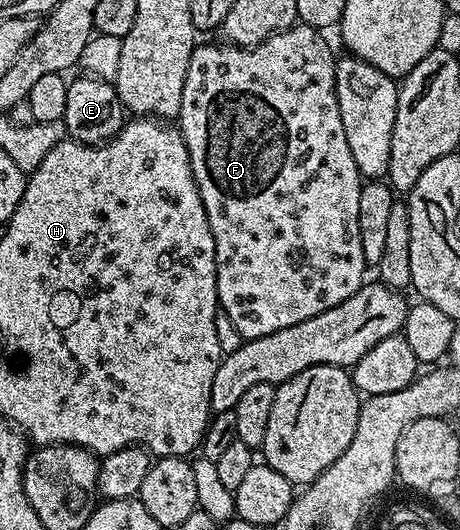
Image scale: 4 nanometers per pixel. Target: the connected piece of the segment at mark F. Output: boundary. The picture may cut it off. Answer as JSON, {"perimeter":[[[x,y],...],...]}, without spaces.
{"perimeter":[[[297,22],[285,31],[280,31],[277,35],[271,35],[266,41],[262,41],[253,47],[238,47],[235,43],[219,41],[220,43],[201,42],[194,49],[190,57],[190,69],[186,69],[186,85],[182,85],[182,109],[178,116],[178,126],[180,136],[186,141],[186,149],[190,153],[190,165],[194,173],[194,181],[198,185],[198,193],[202,197],[202,205],[206,209],[206,217],[210,221],[210,233],[214,233],[214,253],[216,254],[216,301],[219,310],[238,329],[241,340],[257,339],[266,337],[270,333],[278,333],[278,329],[290,329],[290,325],[298,325],[302,321],[310,321],[310,317],[318,317],[318,313],[326,313],[326,309],[334,309],[346,301],[346,297],[353,295],[358,288],[364,286],[366,276],[366,264],[362,253],[362,233],[358,233],[358,197],[362,186],[362,176],[358,167],[354,163],[353,154],[350,153],[349,142],[346,141],[346,132],[342,127],[342,116],[339,113],[338,93],[335,91],[335,67],[337,56],[332,56],[332,47],[324,40],[325,32],[315,27],[308,27],[305,23]]]}

